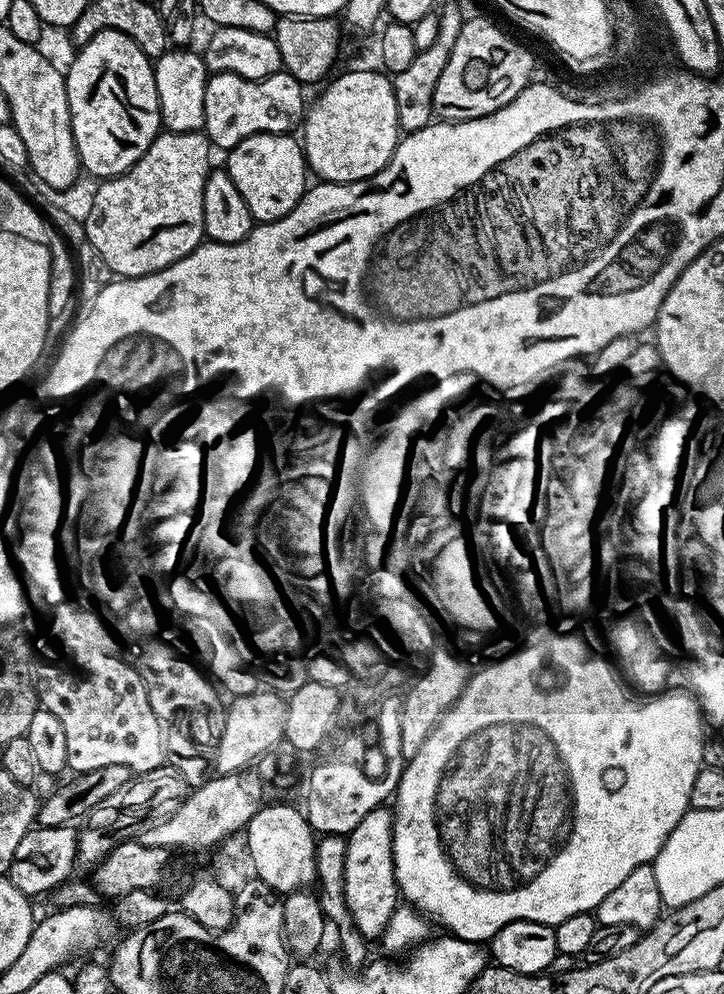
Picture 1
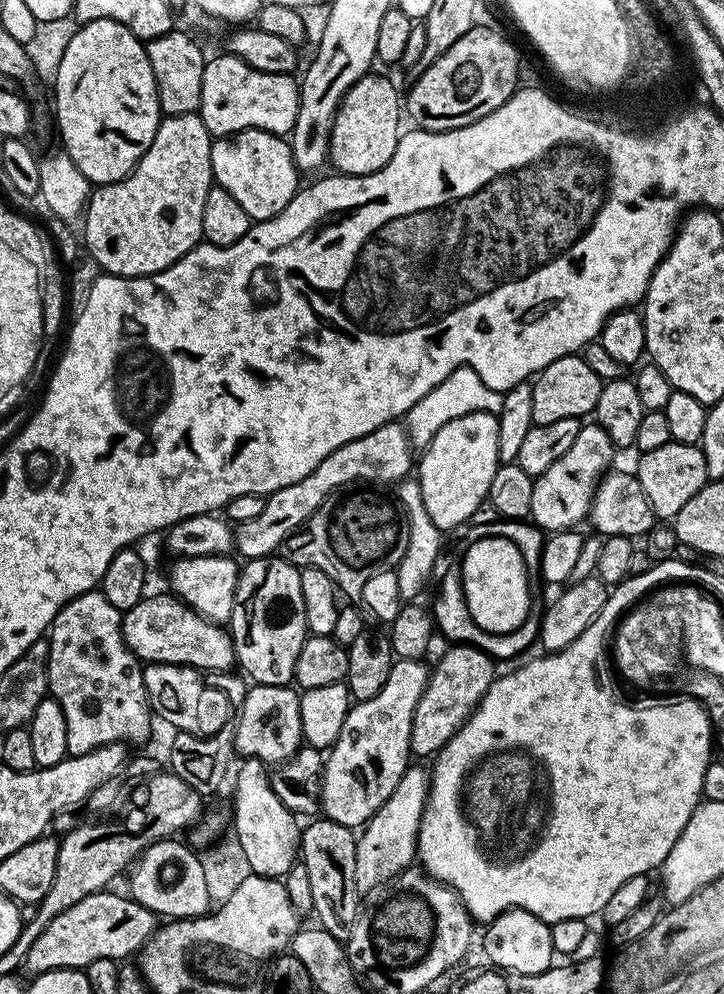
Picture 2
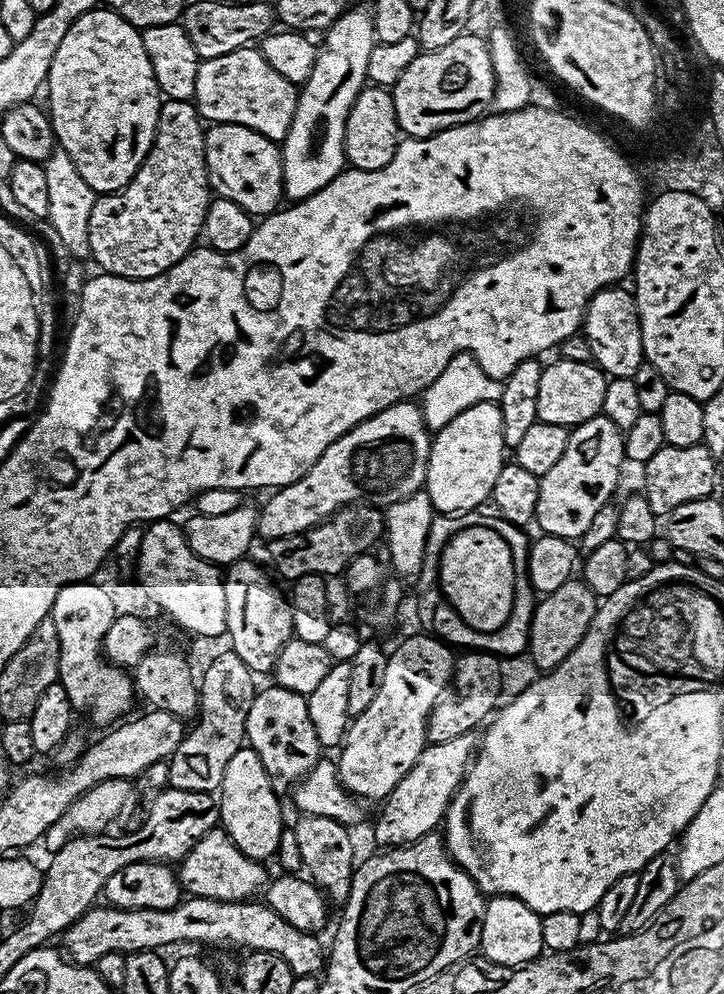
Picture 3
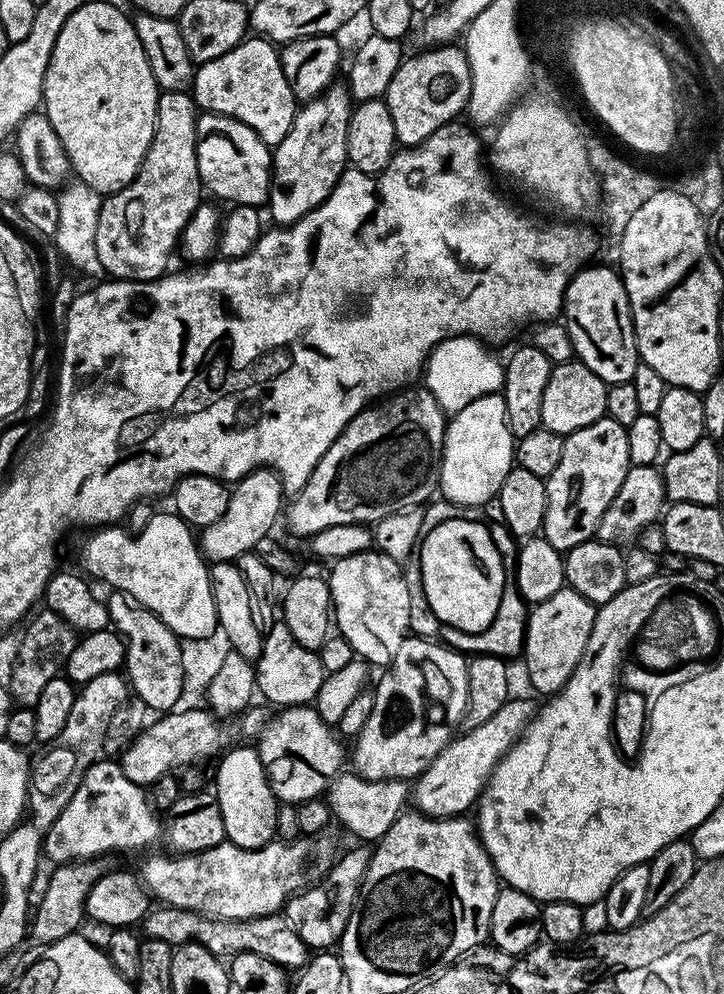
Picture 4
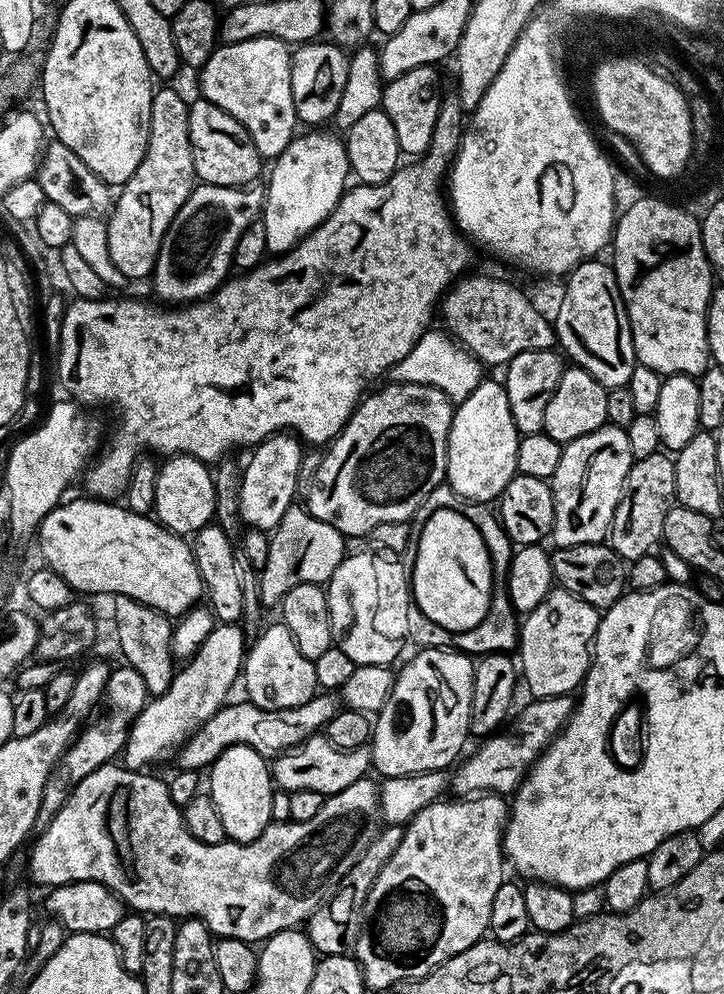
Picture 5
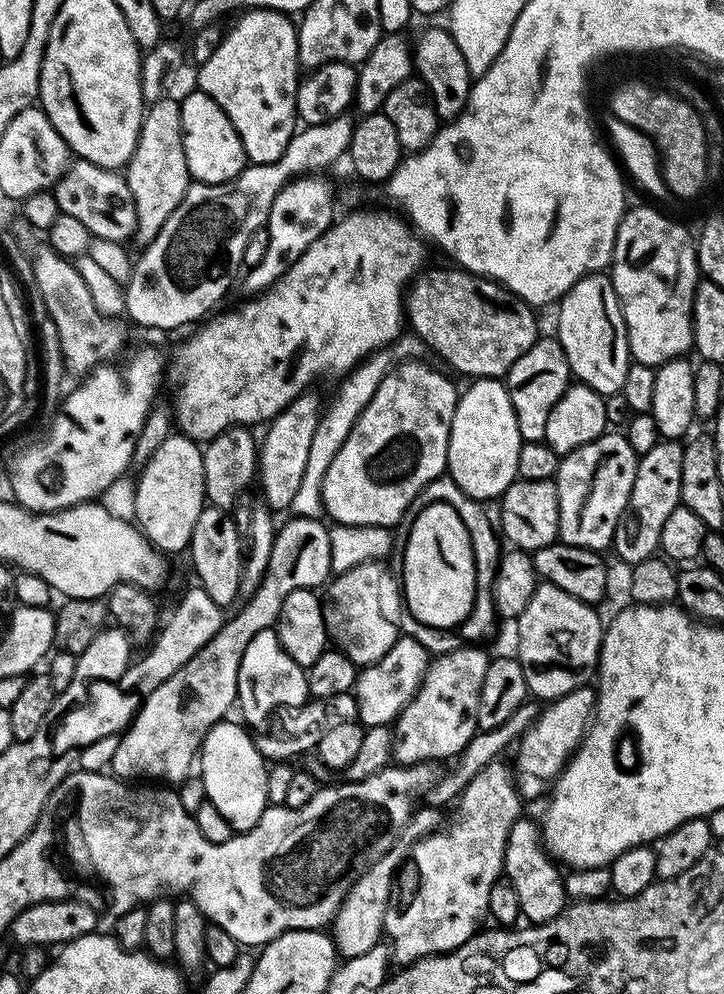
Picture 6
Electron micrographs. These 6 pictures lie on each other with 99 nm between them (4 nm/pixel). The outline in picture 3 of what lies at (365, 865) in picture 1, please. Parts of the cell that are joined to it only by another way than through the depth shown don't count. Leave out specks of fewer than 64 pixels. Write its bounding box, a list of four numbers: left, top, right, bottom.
[376,732,477,849]

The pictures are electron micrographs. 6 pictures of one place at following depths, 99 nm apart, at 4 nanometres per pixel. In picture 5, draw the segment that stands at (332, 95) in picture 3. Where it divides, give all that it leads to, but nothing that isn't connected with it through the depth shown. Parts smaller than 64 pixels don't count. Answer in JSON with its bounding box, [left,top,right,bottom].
[262,130,350,253]

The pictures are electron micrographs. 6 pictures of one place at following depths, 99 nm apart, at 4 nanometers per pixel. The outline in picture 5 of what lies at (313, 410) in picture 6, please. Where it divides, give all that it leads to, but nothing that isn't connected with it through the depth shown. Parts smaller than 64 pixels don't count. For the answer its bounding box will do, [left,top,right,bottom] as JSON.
[239,431,306,534]

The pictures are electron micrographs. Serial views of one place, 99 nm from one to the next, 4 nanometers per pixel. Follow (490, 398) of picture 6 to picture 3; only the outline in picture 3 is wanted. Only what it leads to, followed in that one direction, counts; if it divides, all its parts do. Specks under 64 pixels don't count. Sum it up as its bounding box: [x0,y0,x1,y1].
[426,402,506,514]

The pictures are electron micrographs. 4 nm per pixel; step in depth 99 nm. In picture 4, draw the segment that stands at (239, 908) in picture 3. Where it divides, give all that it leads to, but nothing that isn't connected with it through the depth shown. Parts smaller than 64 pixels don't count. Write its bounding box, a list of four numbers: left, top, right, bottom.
[142,906,310,970]

